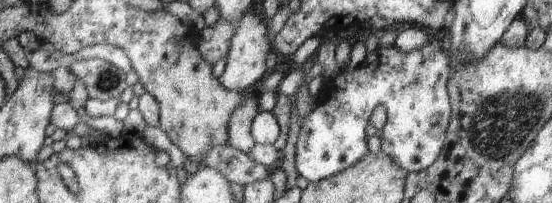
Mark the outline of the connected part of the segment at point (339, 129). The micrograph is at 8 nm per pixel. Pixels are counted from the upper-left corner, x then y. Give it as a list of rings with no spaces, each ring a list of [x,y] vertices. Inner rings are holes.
[[[435,38],[409,54],[397,50],[394,45],[367,52],[357,68],[343,69],[331,80],[324,88],[325,97],[317,99],[315,108],[303,118],[295,154],[299,175],[309,183],[321,181],[363,160],[370,152],[367,126],[373,110],[380,104],[387,109],[387,123],[379,133],[383,154],[406,173],[432,166],[443,149],[451,120],[450,70],[448,51]]]

